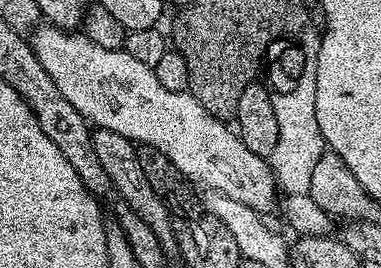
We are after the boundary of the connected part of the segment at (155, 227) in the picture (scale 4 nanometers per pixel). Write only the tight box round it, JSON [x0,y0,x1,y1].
[91,129,177,248]

